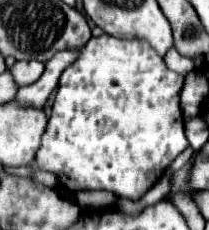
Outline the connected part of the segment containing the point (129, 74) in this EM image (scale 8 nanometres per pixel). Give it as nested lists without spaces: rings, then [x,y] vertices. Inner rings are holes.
[[[103,34],[101,38],[91,38],[81,50],[79,50],[79,58],[61,74],[61,82],[59,82],[59,90],[55,96],[55,104],[53,104],[53,112],[49,118],[49,124],[43,132],[43,142],[41,148],[37,152],[35,164],[41,170],[47,172],[55,172],[59,176],[59,188],[63,190],[71,190],[71,192],[79,192],[79,190],[109,190],[115,192],[119,198],[127,198],[127,200],[139,200],[143,198],[143,194],[163,178],[165,170],[169,168],[169,164],[189,146],[187,138],[185,138],[185,128],[183,128],[183,112],[179,106],[179,92],[183,88],[183,76],[169,70],[163,62],[163,58],[143,40],[119,40],[119,38],[111,38],[109,34]]]

